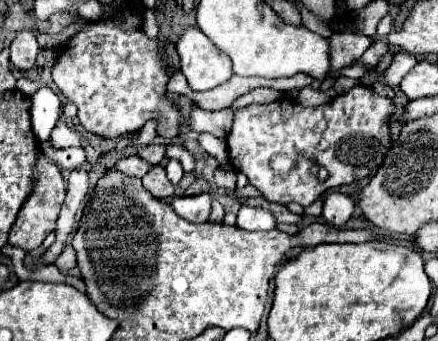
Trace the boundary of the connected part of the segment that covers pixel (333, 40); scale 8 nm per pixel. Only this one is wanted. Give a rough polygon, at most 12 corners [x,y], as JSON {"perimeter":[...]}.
{"perimeter":[[361,33],[331,34],[331,70],[353,64],[371,46]]}

